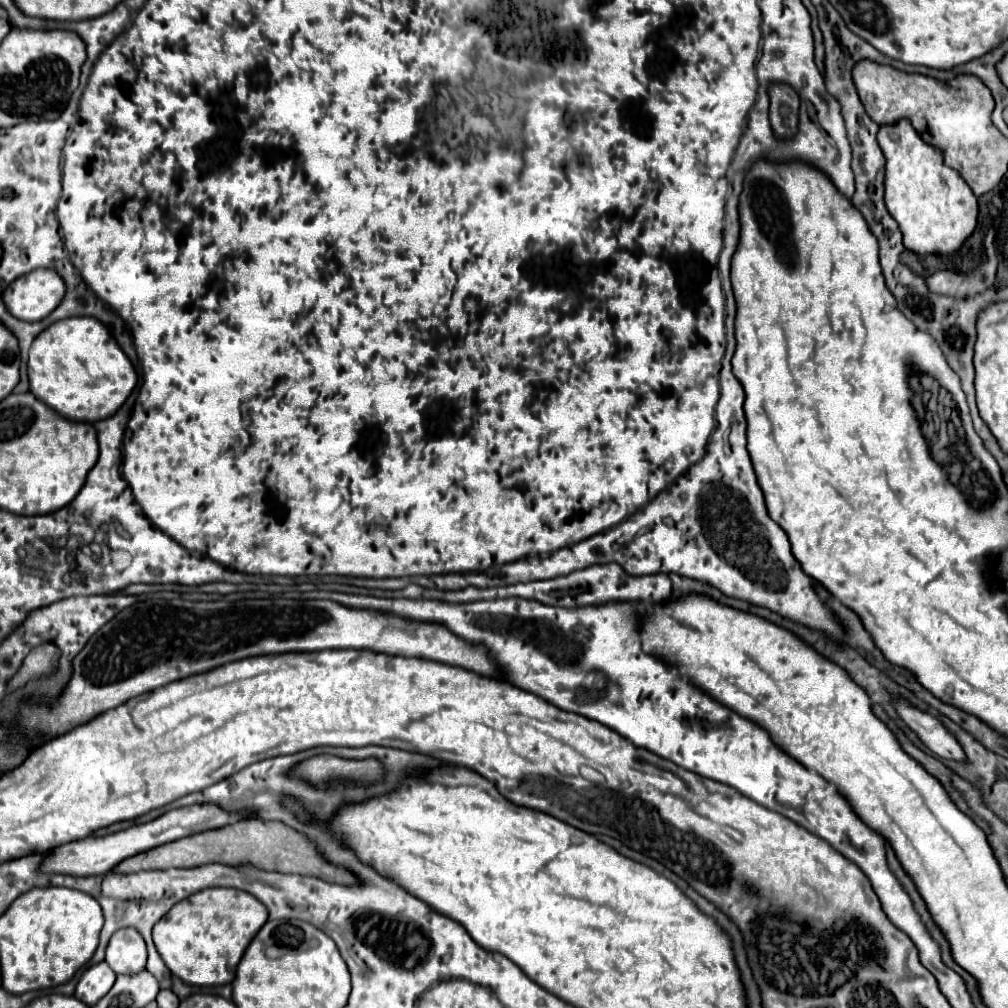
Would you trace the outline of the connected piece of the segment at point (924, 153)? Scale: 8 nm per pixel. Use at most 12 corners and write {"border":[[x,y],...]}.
{"border":[[909,120],[881,126],[885,204],[915,254],[955,254],[977,196]]}

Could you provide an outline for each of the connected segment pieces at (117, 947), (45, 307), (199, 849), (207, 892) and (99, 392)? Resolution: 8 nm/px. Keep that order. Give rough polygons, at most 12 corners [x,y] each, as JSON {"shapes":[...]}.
{"shapes":[[[133,928],[115,932],[105,962],[115,974],[139,974],[145,940]],[[39,268],[1,296],[11,316],[37,322],[59,306],[65,284]],[[235,822],[123,860],[115,872],[255,864],[335,884],[325,862],[281,822]],[[205,888],[153,928],[165,966],[221,986],[267,922],[249,892]],[[97,318],[31,344],[37,400],[77,422],[111,416],[137,384]]]}

